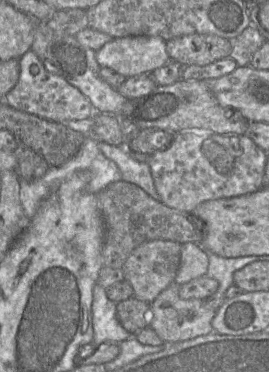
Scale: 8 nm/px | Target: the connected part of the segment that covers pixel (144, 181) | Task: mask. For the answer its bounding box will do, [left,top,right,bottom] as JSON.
[99,142,160,201]

